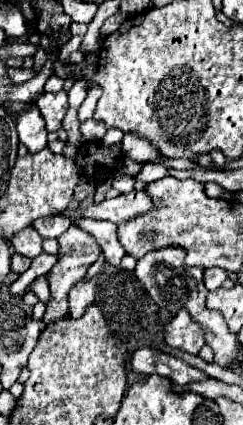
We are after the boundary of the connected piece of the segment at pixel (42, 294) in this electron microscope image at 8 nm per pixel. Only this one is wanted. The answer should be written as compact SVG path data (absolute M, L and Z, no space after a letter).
M45 276L37 278L29 287L30 290L36 294L39 301L46 304L46 302L50 300L49 285Z

